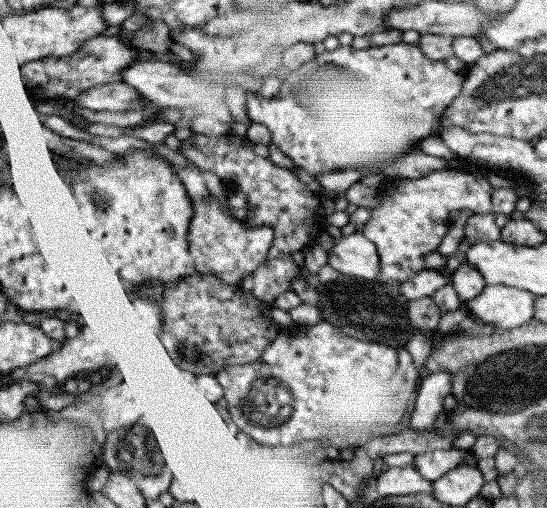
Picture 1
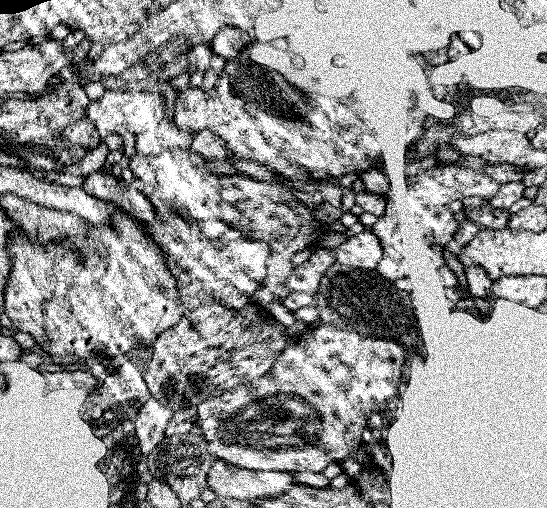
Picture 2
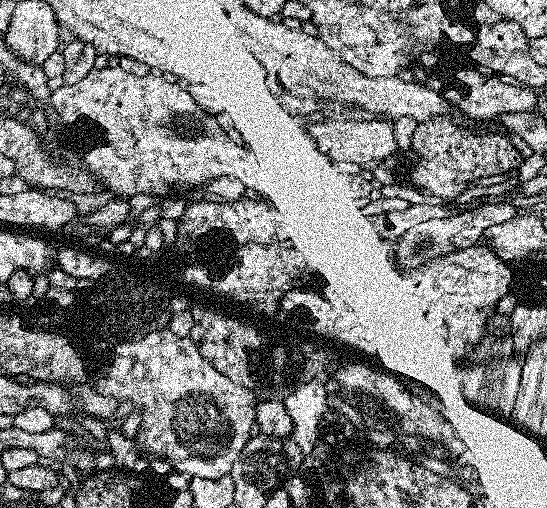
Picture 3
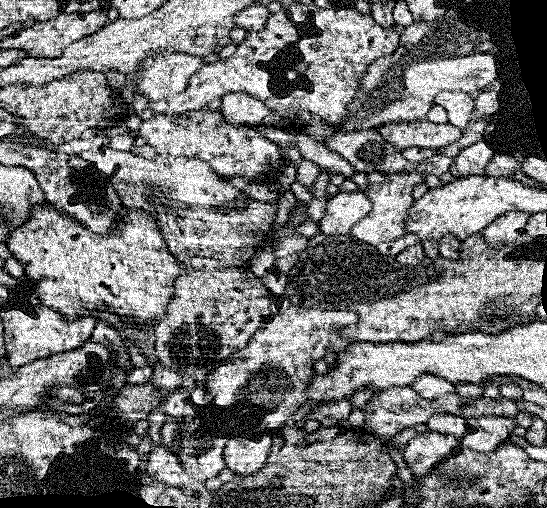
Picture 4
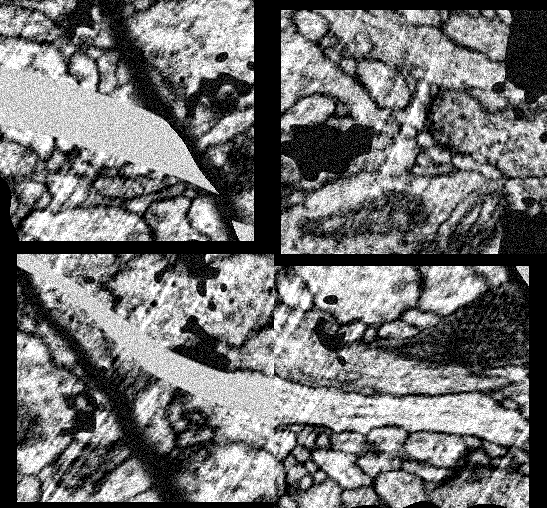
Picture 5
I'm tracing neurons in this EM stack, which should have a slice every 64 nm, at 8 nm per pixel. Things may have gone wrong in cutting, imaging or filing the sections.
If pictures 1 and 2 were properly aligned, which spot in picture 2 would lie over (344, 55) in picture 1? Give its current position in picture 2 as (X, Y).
(281, 43)

